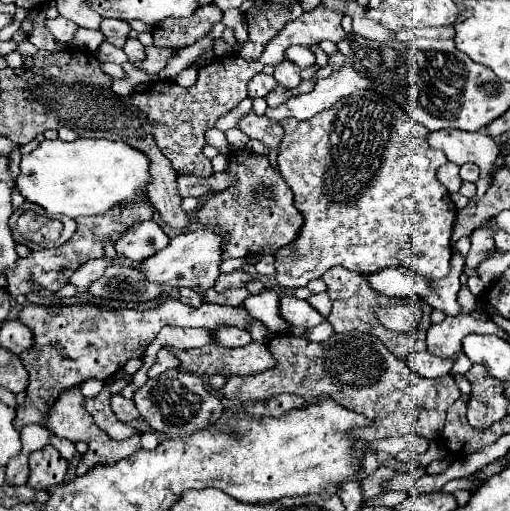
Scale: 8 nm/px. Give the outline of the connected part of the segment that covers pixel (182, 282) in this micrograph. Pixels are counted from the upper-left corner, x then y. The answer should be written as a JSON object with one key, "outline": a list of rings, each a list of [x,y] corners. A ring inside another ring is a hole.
{"outline":[[[200,228],[196,232],[178,234],[176,238],[170,240],[166,248],[162,248],[148,260],[142,260],[134,268],[138,268],[138,272],[148,282],[158,282],[162,286],[176,286],[176,288],[188,286],[188,288],[194,288],[202,296],[202,292],[214,284],[212,278],[202,278],[202,276],[220,276],[218,272],[218,266],[222,262],[220,254],[222,254],[222,238],[214,230]]]}

